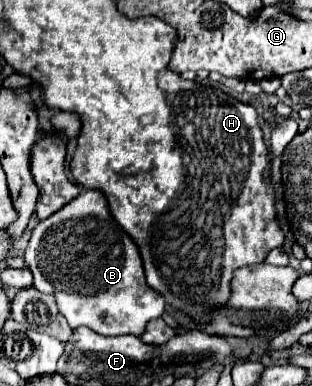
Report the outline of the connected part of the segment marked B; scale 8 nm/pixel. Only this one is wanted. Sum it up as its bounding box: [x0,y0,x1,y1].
[26,190,164,336]

